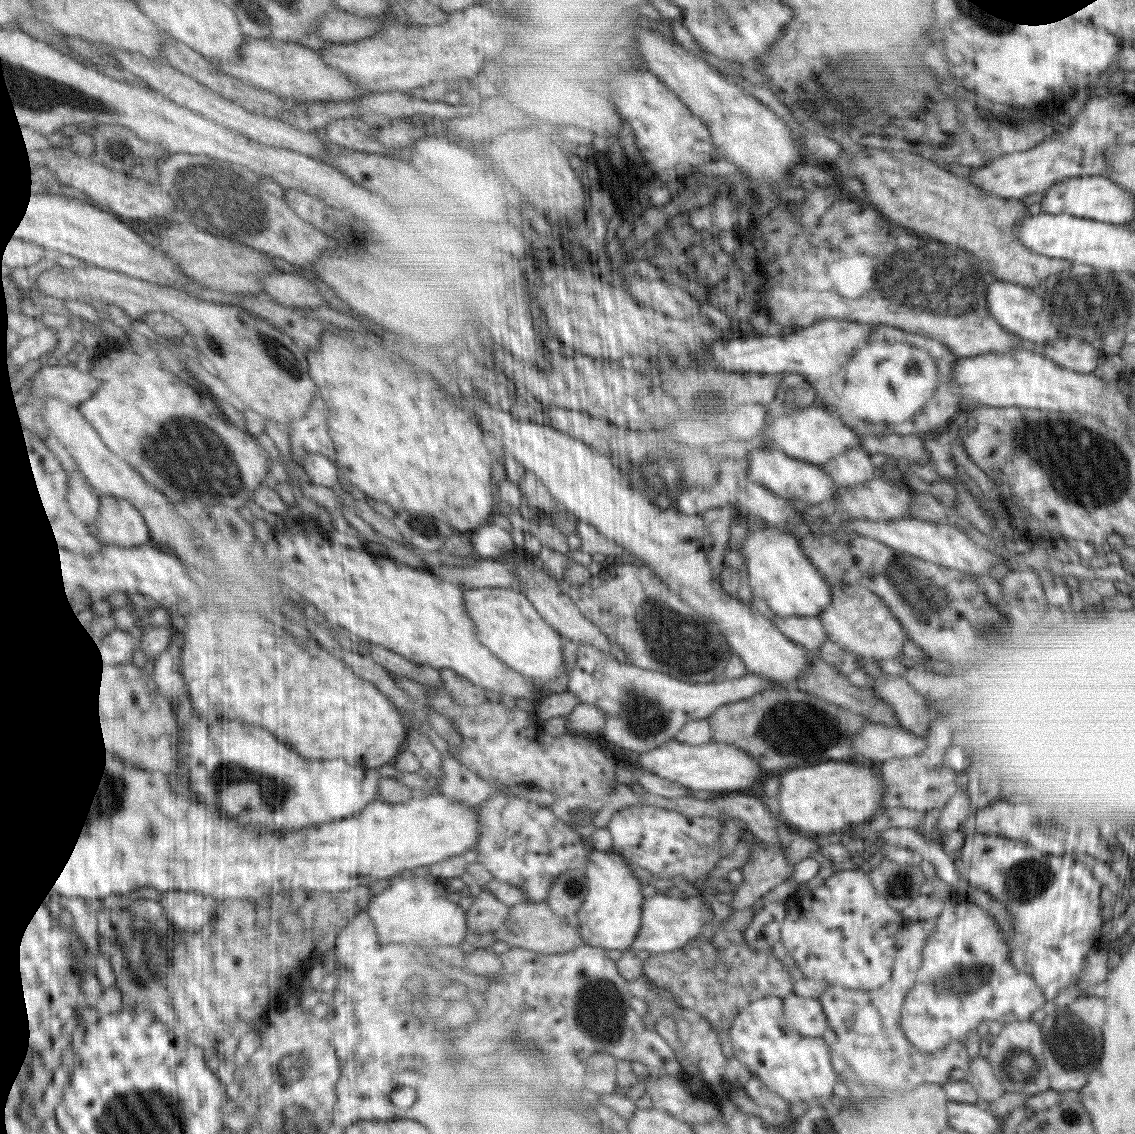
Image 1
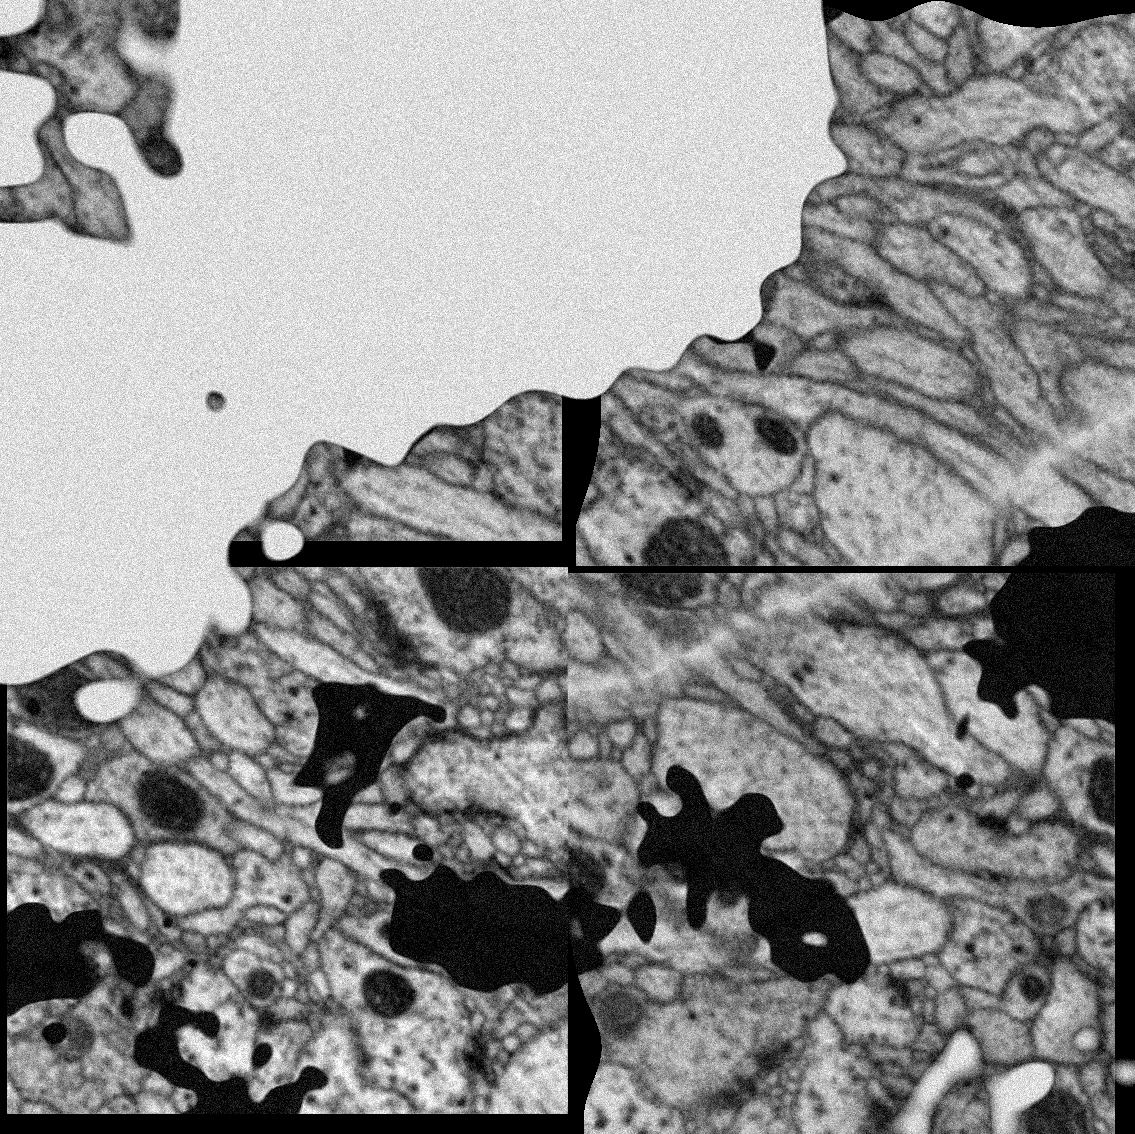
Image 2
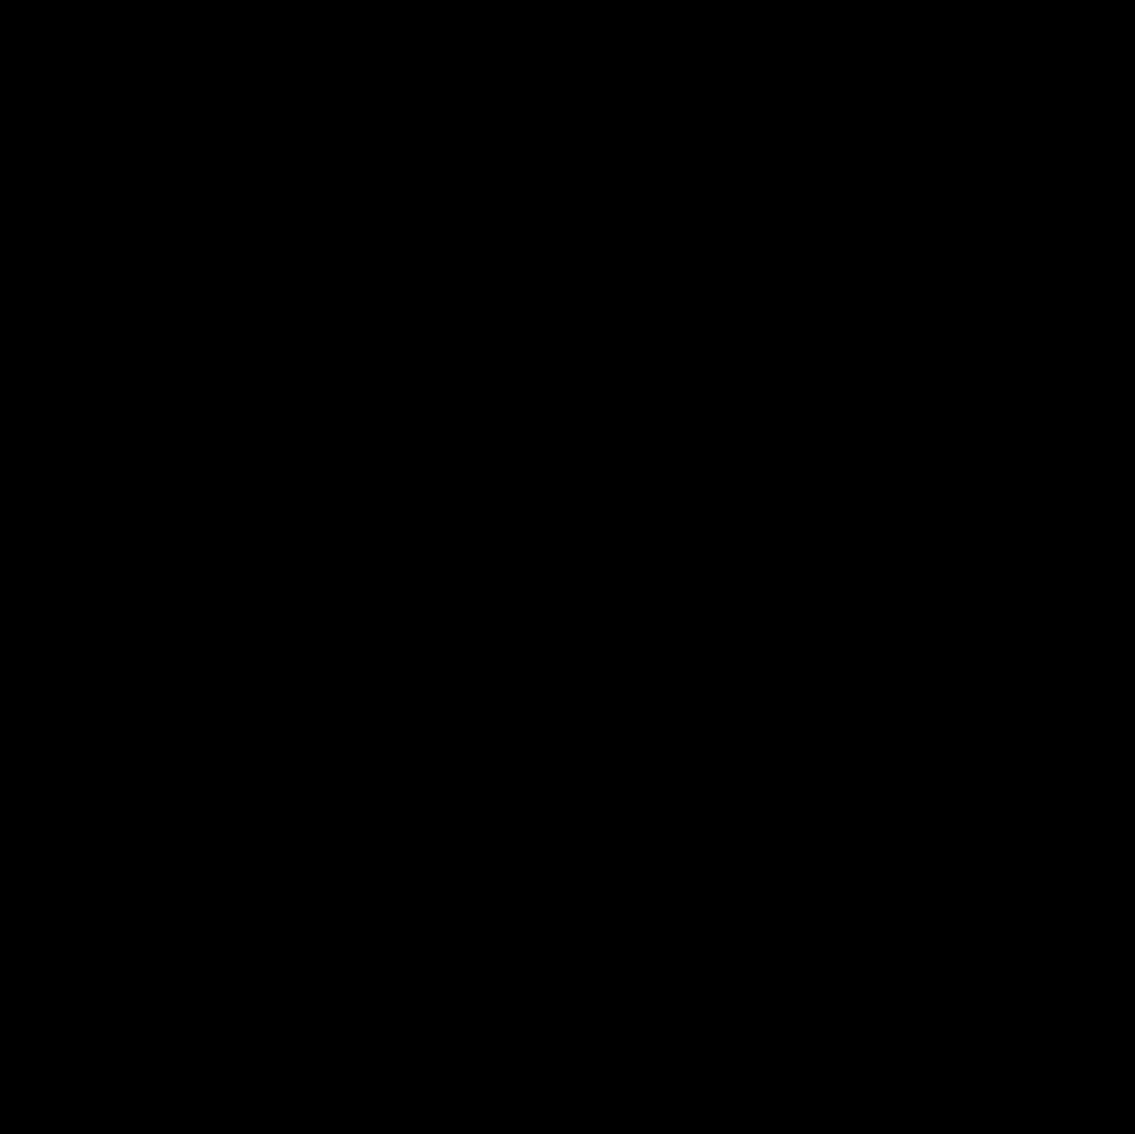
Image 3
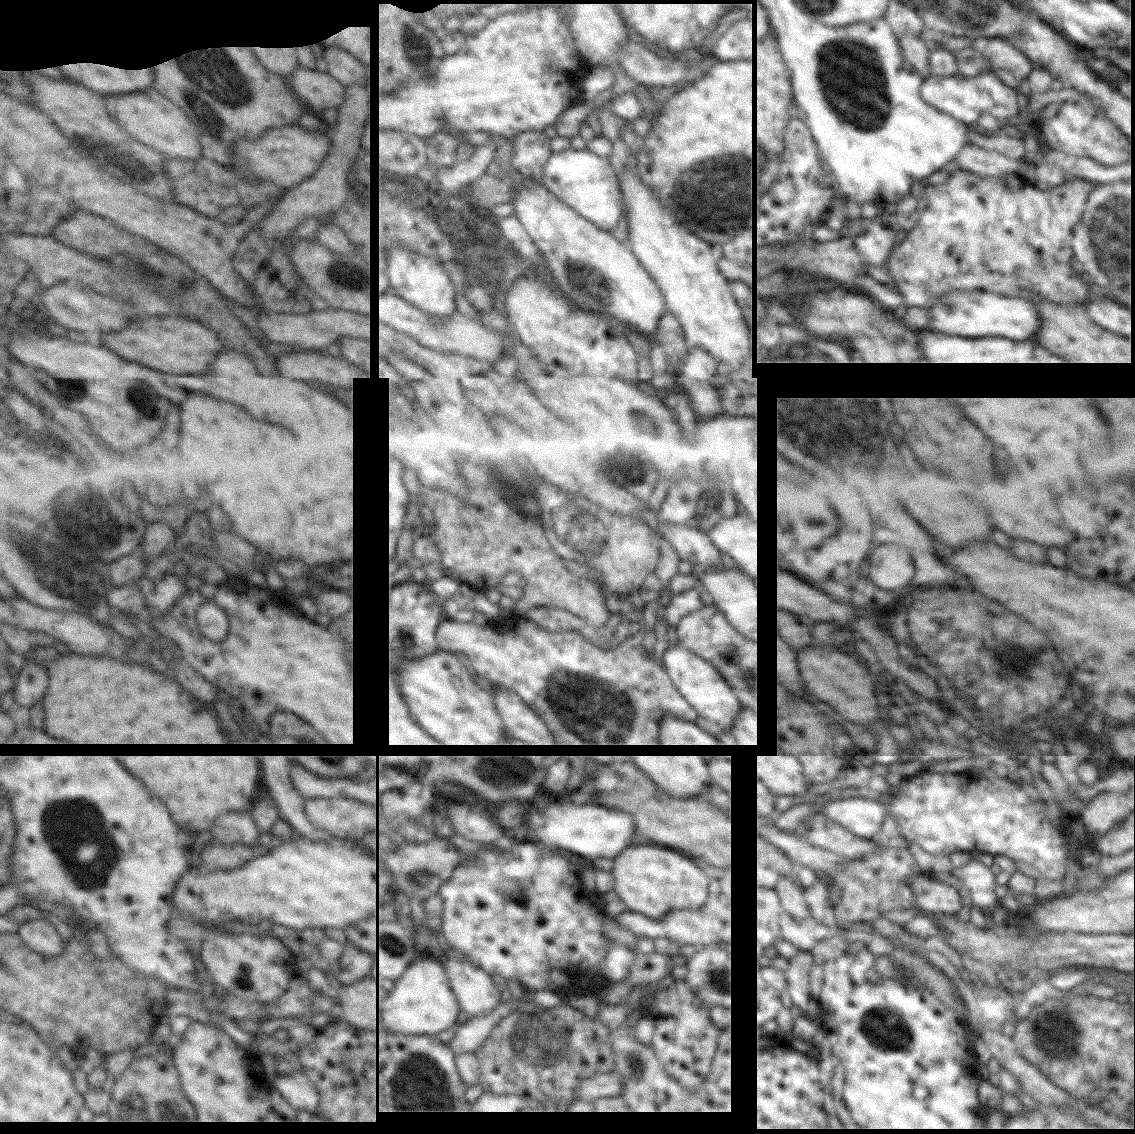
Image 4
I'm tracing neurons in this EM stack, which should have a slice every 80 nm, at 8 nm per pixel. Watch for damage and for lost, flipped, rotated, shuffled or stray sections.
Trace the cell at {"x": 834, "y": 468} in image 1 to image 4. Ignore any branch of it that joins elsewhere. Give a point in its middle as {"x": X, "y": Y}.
{"x": 786, "y": 624}

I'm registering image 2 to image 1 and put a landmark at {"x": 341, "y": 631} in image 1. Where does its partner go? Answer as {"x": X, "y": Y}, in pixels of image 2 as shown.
{"x": 797, "y": 712}

